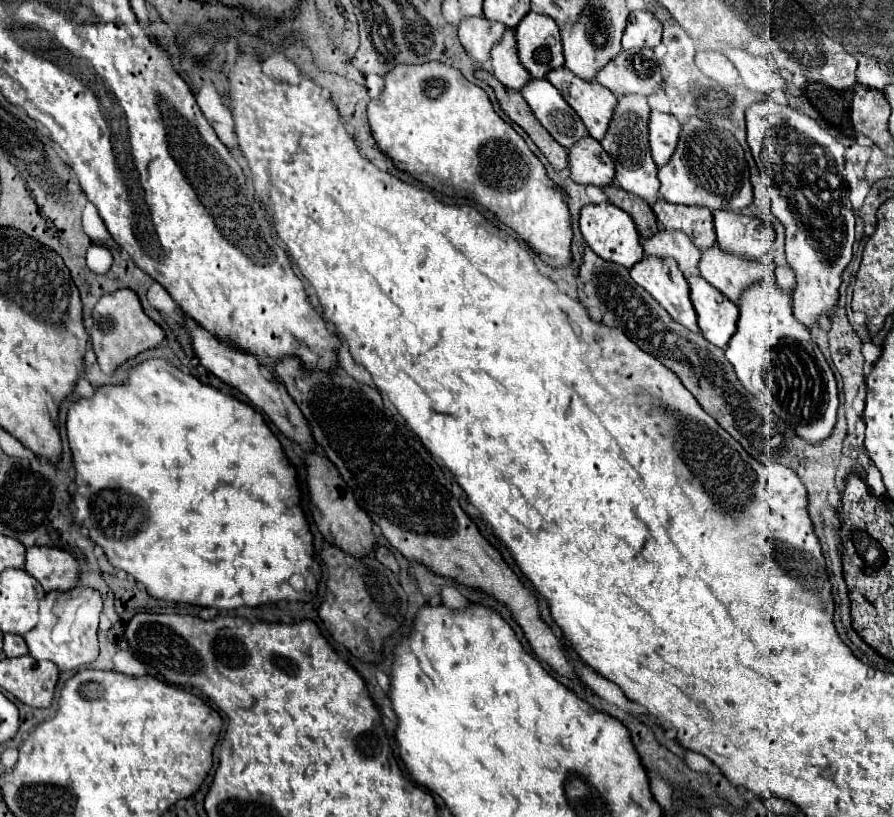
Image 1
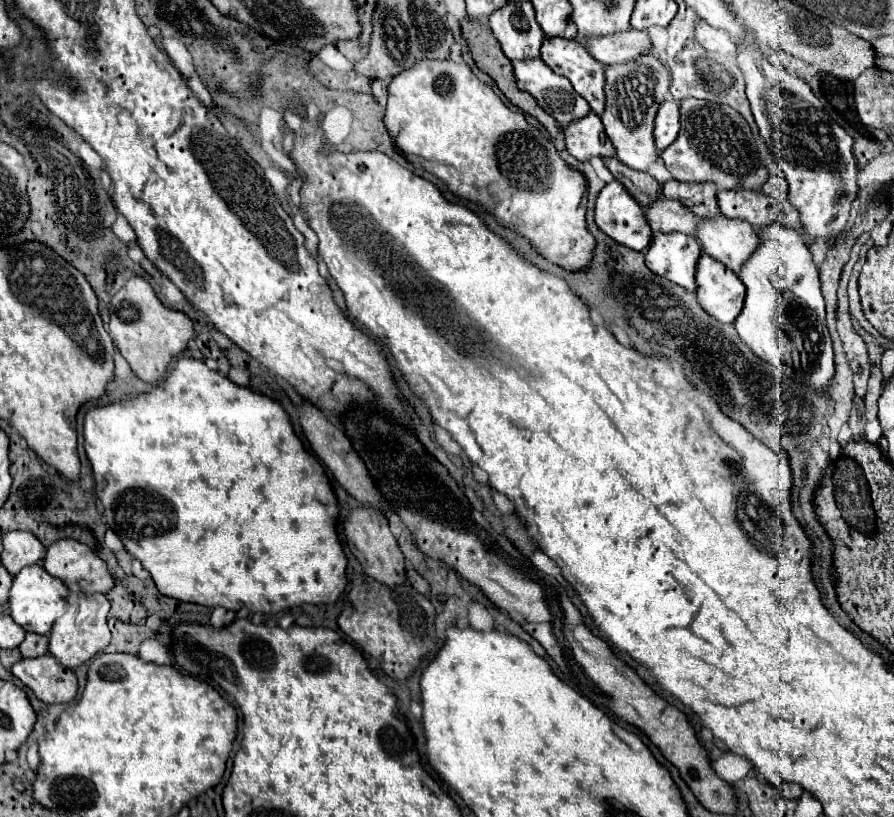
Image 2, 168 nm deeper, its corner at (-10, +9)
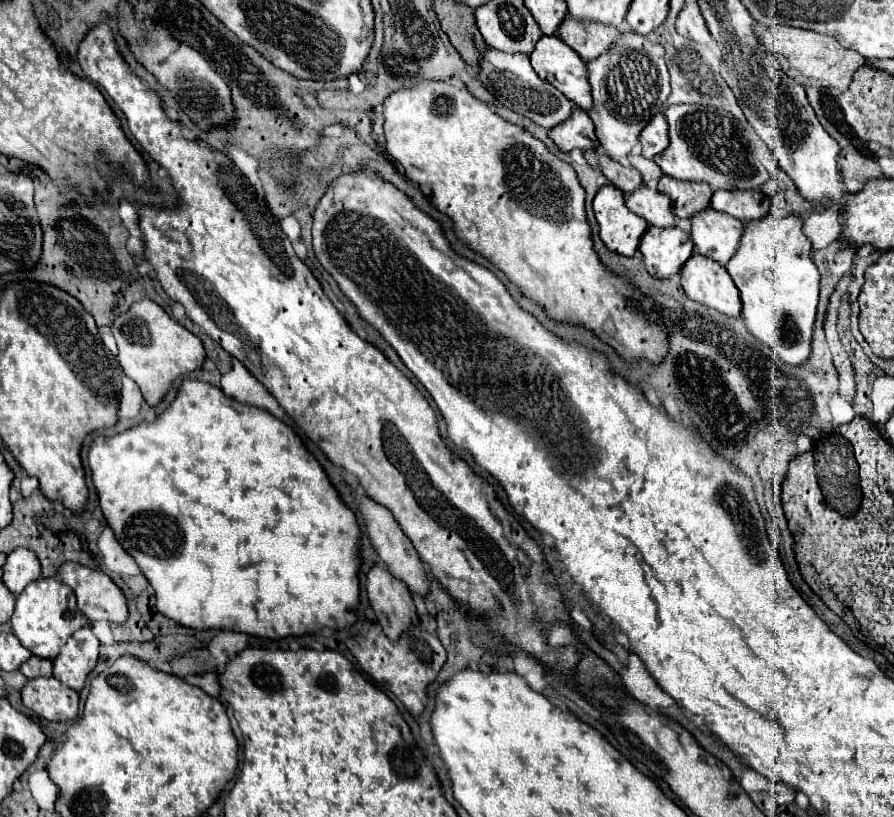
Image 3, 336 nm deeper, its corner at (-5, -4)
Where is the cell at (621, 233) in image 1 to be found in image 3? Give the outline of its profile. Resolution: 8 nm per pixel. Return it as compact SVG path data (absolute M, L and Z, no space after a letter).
M605 185L593 199L593 211L599 223L599 237L605 247L625 257L635 255L649 225L627 209L625 195L613 185Z

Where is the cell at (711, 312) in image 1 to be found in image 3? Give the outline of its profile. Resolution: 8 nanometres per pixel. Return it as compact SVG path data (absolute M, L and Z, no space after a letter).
M699 253L693 255L681 271L681 287L687 297L727 317L739 317L741 299L727 269Z

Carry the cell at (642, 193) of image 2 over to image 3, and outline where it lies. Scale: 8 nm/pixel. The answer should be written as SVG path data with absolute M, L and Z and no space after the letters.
M601 151L585 153L585 157L587 157L587 161L589 161L593 167L599 167L599 169L603 171L603 175L611 181L611 185L615 185L617 189L621 189L625 195L635 193L635 191L643 185L641 173L639 173L635 167L623 167L621 163L609 159L609 157L603 155Z

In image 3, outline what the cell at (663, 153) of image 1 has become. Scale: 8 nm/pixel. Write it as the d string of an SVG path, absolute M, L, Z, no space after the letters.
M657 113L649 125L641 133L641 145L643 145L643 157L653 159L655 155L663 153L669 145L669 125L663 113Z

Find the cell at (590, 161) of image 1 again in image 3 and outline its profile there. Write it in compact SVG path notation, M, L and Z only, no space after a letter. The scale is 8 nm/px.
M579 107L573 109L573 115L563 125L553 127L549 131L549 137L563 153L569 153L573 149L587 151L587 149L599 147L599 141L597 141L595 129L593 129L593 121Z

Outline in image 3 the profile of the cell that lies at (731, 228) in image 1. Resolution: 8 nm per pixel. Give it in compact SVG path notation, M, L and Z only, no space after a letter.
M715 191L711 209L731 215L741 223L749 223L763 219L771 209L771 201L761 191Z

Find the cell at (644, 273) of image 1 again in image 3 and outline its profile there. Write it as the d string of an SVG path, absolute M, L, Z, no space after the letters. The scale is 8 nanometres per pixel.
M649 227L641 237L639 251L643 253L647 273L655 279L671 279L693 255L693 241L679 227Z

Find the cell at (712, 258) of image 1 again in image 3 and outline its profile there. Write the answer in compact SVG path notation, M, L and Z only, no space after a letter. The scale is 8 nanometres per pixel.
M705 209L703 213L691 217L691 225L691 239L697 253L711 257L723 267L735 255L735 247L739 245L745 229L743 223L735 217L717 213L713 209Z

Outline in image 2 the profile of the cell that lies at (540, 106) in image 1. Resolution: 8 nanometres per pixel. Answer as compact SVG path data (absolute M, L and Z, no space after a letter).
M528 58L528 60L512 60L512 70L514 70L514 78L516 78L516 86L522 92L528 92L530 96L536 98L536 102L540 104L540 108L544 112L548 112L562 128L566 128L570 122L584 118L590 108L586 104L584 98L580 98L580 94L574 92L572 84L568 82L568 78L554 74L544 62L542 58Z

